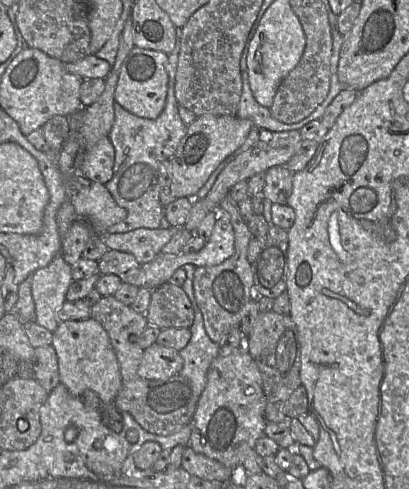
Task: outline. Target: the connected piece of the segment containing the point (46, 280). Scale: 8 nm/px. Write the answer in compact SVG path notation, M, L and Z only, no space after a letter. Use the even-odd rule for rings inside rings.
M60 254L52 262L32 274L32 295L35 304L35 323L46 328L50 332L55 332L60 321L58 312L66 300L66 293L73 282L72 267L65 262Z

